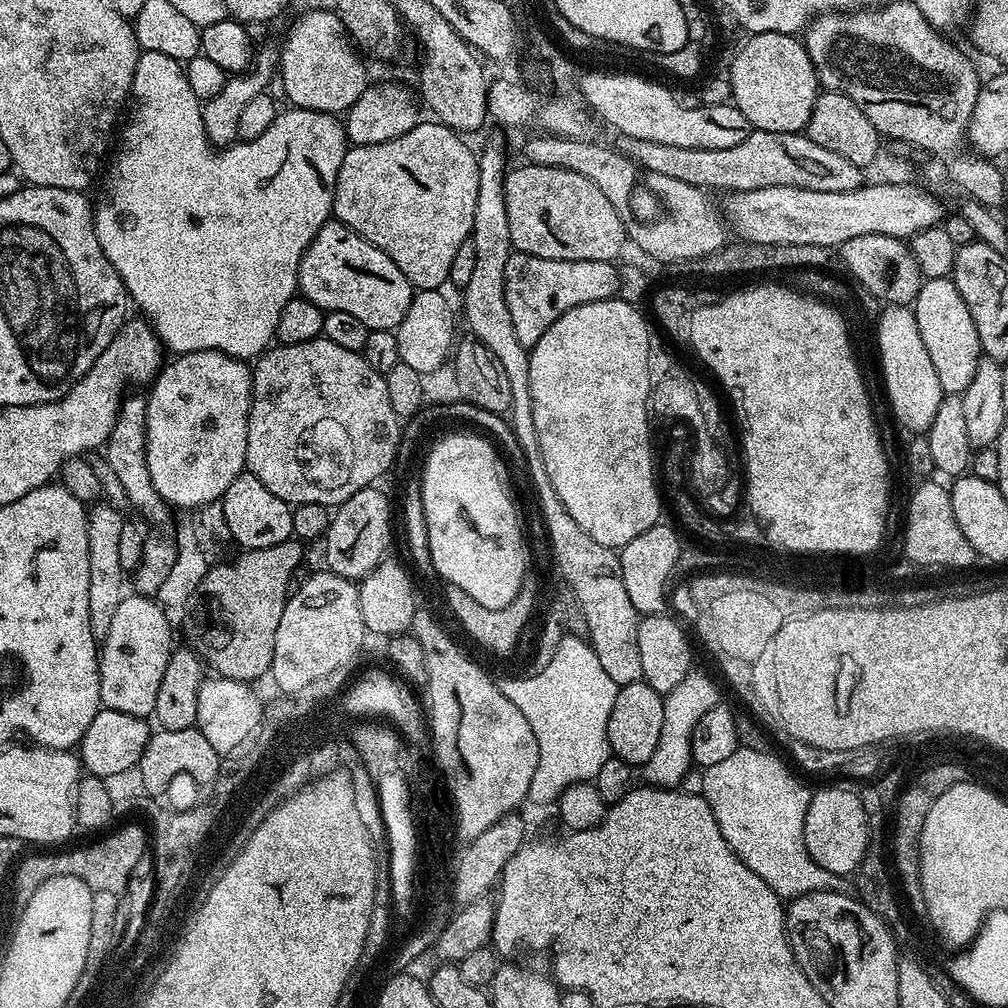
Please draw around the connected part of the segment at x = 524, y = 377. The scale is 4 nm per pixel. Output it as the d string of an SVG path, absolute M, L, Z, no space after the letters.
M492 140L484 149L479 149L478 206L474 206L474 226L470 237L474 242L474 271L470 274L470 282L466 282L462 290L462 320L468 323L472 331L469 333L482 342L482 346L486 346L486 350L490 350L490 354L502 362L502 370L506 370L512 399L510 425L529 466L531 487L540 503L540 516L548 531L552 556L564 575L563 583L574 590L586 614L589 623L587 639L594 654L598 654L598 662L602 662L602 670L606 670L610 682L617 686L633 684L642 677L642 658L638 654L641 617L622 583L620 553L617 549L602 546L602 542L594 542L594 538L590 538L590 534L586 534L586 530L582 530L582 526L570 518L566 506L562 506L562 498L558 498L558 490L554 490L550 482L550 474L546 474L538 446L538 430L534 430L534 402L530 398L530 352L522 346L522 342L518 342L518 334L514 334L514 322L510 319L510 306L506 306L506 262L510 262L514 251L510 242L510 222L506 215L504 193L504 178L509 168L502 141Z

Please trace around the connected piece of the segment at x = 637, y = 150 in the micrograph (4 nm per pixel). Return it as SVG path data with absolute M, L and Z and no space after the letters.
M749 131L738 146L726 146L726 150L698 150L684 146L665 146L662 142L621 139L619 151L636 163L645 173L662 174L713 193L745 192L762 190L766 186L798 186L802 190L823 192L853 192L864 187L865 169L846 162L846 158L818 146L807 136L798 132Z

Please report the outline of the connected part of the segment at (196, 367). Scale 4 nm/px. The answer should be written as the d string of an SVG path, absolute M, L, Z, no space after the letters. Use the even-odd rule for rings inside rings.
M198 350L197 352L181 352L172 361L165 363L160 371L156 373L155 380L151 381L150 389L152 393L147 393L148 409L146 410L146 466L150 470L150 482L154 482L154 490L158 490L158 494L162 499L176 510L195 510L204 507L205 504L215 504L223 497L224 492L230 486L230 482L234 482L234 478L238 478L241 472L246 468L246 434L248 433L248 415L250 414L250 406L252 405L252 368L243 360L235 360L232 356L222 354L218 350Z

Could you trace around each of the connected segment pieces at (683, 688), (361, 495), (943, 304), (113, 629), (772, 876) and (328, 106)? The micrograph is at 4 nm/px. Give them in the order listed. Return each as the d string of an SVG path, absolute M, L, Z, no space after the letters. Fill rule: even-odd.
M693 670L689 672L674 690L670 690L664 696L664 721L662 722L662 734L658 737L658 747L654 754L643 764L642 772L649 785L658 788L676 788L684 780L684 775L694 768L692 762L692 735L694 726L716 704L721 703L722 696L716 689L716 684L704 672Z
M369 486L358 490L331 513L328 530L322 537L327 571L359 582L389 555L388 547L392 548L394 544L392 504L388 501L387 494L378 489L379 487Z
M950 278L925 279L916 296L914 311L926 354L930 354L930 362L934 362L934 370L938 374L938 382L942 382L942 390L946 394L964 392L974 379L974 370L978 368L982 353L978 330L974 330L974 318L970 318L970 310L966 302L962 302L962 294L958 294Z
M128 594L122 602L118 602L118 610L114 610L114 618L110 618L110 630L103 636L99 645L100 653L100 702L103 707L118 710L118 714L130 714L148 718L156 711L158 702L158 686L162 686L162 674L166 674L166 666L174 651L172 644L174 625L167 620L164 609L151 596Z
M739 747L730 758L702 772L703 798L714 810L726 842L740 861L781 898L827 892L834 883L832 873L822 870L806 850L804 823L812 792L789 768L772 752L758 753Z
M331 9L314 10L306 13L295 22L284 42L284 46L281 45L278 84L280 80L285 94L288 95L287 103L293 108L344 114L354 106L366 87L363 62L365 63L363 57L348 38L348 33L342 26L341 20L337 18L335 11Z

